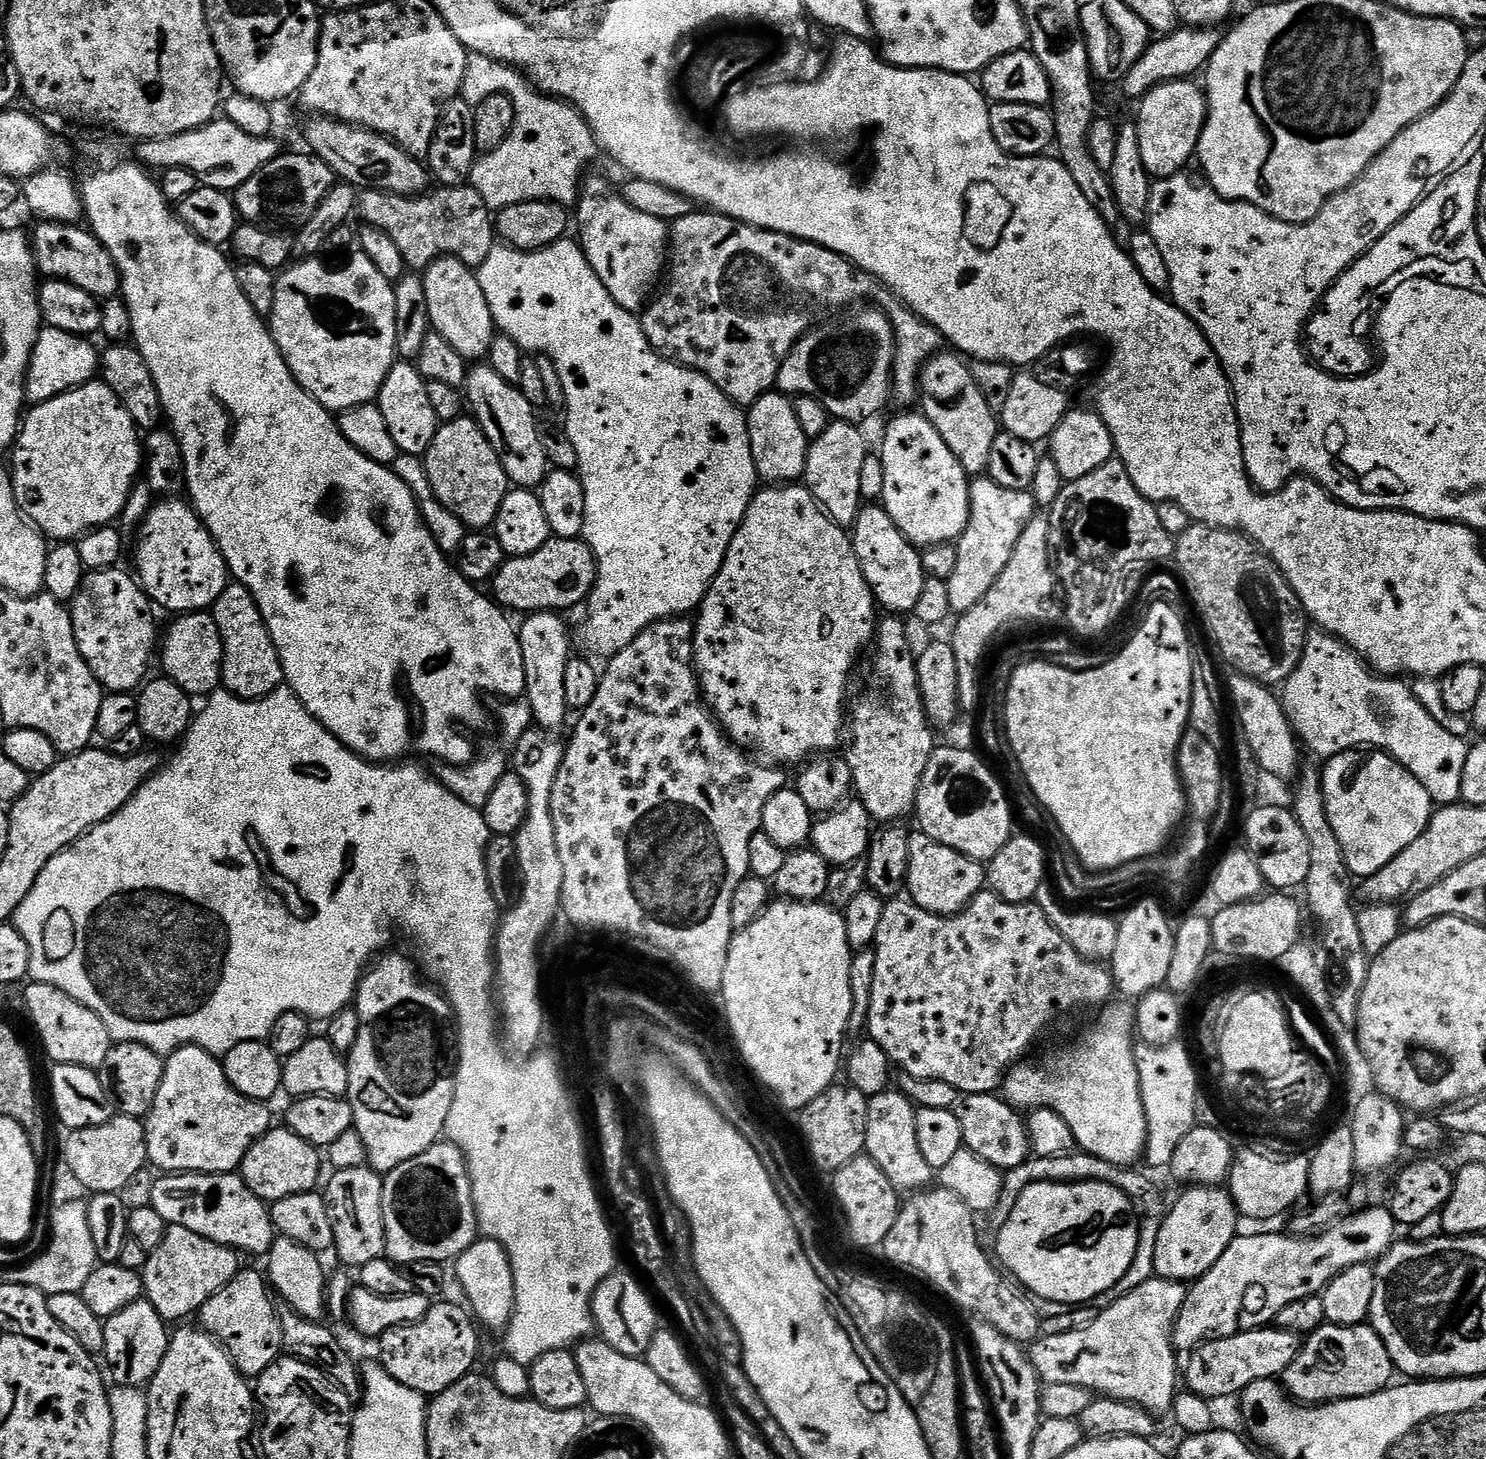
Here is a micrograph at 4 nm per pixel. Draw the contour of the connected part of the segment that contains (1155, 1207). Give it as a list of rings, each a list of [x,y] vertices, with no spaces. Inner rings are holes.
[[[1083,1150],[1067,1152],[1054,1158],[1042,1158],[1041,1156],[1033,1155],[1005,1175],[1004,1189],[998,1198],[998,1202],[992,1207],[990,1219],[993,1220],[993,1225],[1004,1224],[1006,1218],[1010,1218],[1010,1214],[1022,1194],[1022,1190],[1026,1190],[1032,1184],[1037,1184],[1043,1180],[1061,1180],[1063,1184],[1074,1184],[1082,1180],[1098,1180],[1118,1186],[1132,1200],[1132,1207],[1140,1225],[1140,1245],[1134,1254],[1134,1262],[1130,1262],[1130,1270],[1126,1270],[1122,1282],[1118,1282],[1109,1292],[1098,1294],[1095,1298],[1094,1304],[1098,1309],[1109,1308],[1114,1302],[1118,1302],[1118,1298],[1130,1294],[1130,1290],[1138,1290],[1138,1286],[1142,1286],[1142,1282],[1153,1279],[1154,1276],[1154,1246],[1158,1242],[1160,1223],[1164,1221],[1166,1203],[1164,1204],[1164,1196],[1160,1193],[1159,1186],[1147,1176],[1149,1173],[1147,1171],[1144,1171],[1145,1173],[1139,1172],[1138,1169],[1139,1167],[1136,1166],[1106,1162],[1102,1158]]]

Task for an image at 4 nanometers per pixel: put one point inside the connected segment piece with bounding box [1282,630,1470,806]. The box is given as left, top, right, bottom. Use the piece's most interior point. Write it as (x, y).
(1334, 704)

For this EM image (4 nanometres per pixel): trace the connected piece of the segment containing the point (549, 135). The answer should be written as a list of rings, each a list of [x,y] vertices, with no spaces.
[[[469,55],[459,95],[469,106],[475,106],[494,94],[510,98],[514,108],[512,129],[499,146],[483,153],[472,165],[471,187],[478,190],[489,206],[527,200],[552,200],[565,206],[575,205],[582,173],[598,153],[588,123],[572,105],[536,91],[511,64],[499,64],[489,56]]]

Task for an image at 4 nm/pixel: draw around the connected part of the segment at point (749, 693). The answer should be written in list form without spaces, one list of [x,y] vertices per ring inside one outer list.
[[[796,482],[785,484],[783,486],[761,487],[759,491],[757,491],[756,495],[752,497],[750,506],[746,510],[746,514],[740,523],[740,529],[738,529],[734,534],[734,538],[726,550],[726,558],[722,562],[722,566],[718,570],[718,574],[715,578],[713,578],[711,586],[708,587],[707,592],[705,592],[704,599],[700,602],[700,607],[698,609],[698,615],[700,615],[700,617],[695,617],[694,620],[694,631],[692,634],[692,658],[696,666],[696,679],[700,686],[702,699],[705,705],[707,705],[710,709],[716,723],[724,729],[725,733],[727,733],[727,735],[731,737],[735,743],[741,746],[749,746],[748,744],[753,744],[753,746],[761,752],[761,754],[759,753],[761,757],[767,758],[769,761],[775,762],[780,766],[789,766],[788,764],[796,763],[796,765],[799,765],[801,762],[807,761],[813,754],[833,751],[833,749],[837,747],[835,744],[838,743],[839,740],[841,743],[842,729],[846,724],[846,696],[844,700],[844,687],[848,684],[848,674],[852,670],[856,655],[863,650],[864,643],[866,643],[867,640],[869,643],[869,641],[873,639],[874,620],[872,624],[872,615],[874,615],[875,612],[878,612],[878,605],[876,601],[872,599],[872,591],[866,582],[866,578],[862,574],[862,566],[858,566],[858,558],[854,554],[854,546],[852,545],[849,533],[845,531],[845,529],[839,528],[838,525],[836,525],[836,523],[834,523],[834,521],[827,516],[824,509],[821,508],[816,499],[812,497],[812,491],[810,491],[808,487],[801,486]]]

